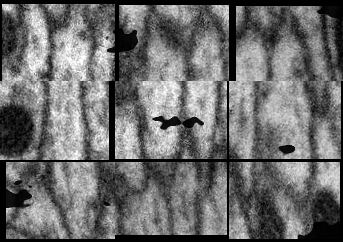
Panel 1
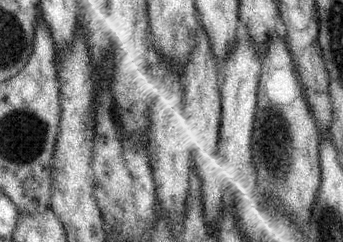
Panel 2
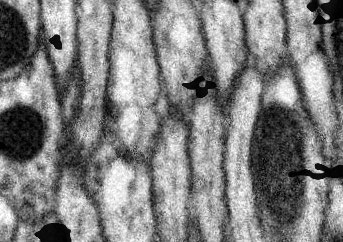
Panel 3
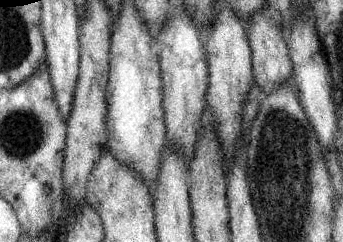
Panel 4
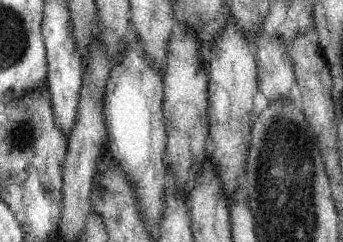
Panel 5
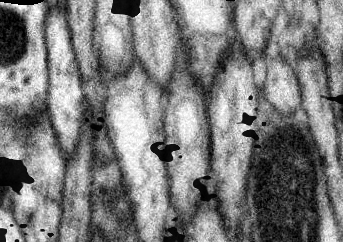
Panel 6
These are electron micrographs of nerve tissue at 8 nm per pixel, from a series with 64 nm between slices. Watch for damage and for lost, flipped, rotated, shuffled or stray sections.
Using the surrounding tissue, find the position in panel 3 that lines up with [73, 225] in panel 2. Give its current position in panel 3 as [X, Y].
[70, 221]

